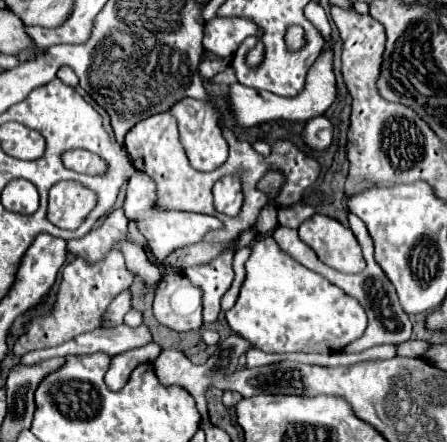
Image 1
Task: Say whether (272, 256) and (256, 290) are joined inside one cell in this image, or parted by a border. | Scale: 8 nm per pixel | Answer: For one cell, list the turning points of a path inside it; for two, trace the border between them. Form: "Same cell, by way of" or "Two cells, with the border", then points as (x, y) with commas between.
Same cell, by way of (262, 273)

